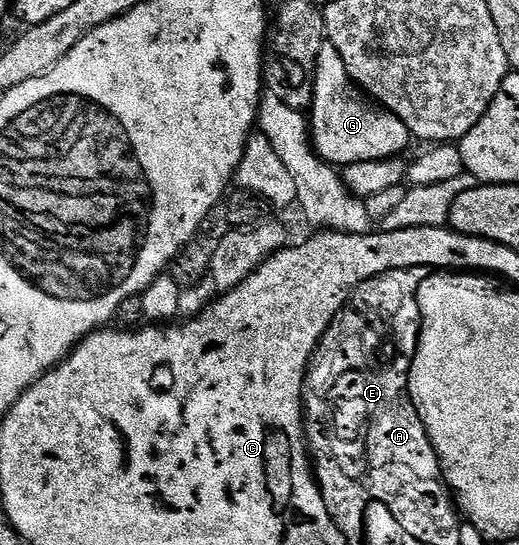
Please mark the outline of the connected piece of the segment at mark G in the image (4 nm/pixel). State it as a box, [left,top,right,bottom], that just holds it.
[309,41,413,169]

